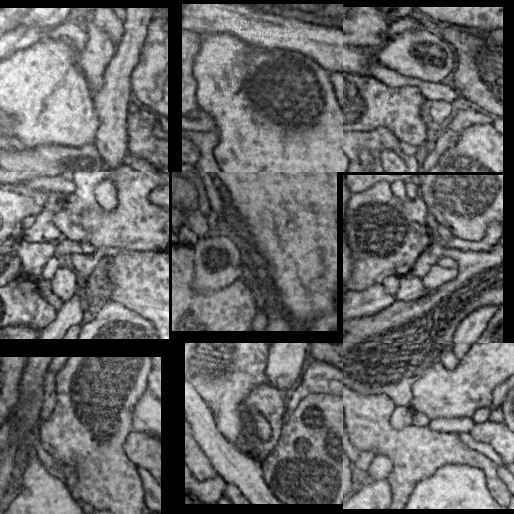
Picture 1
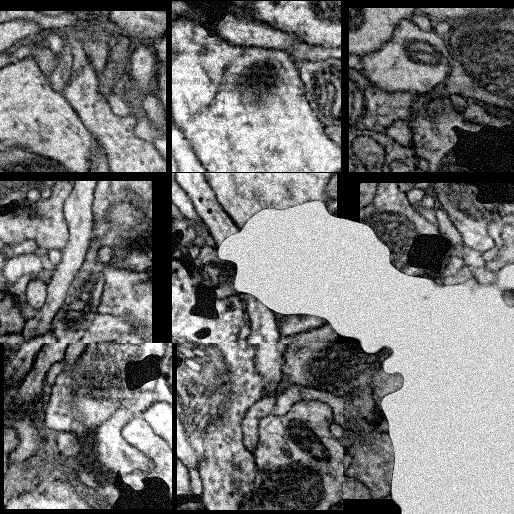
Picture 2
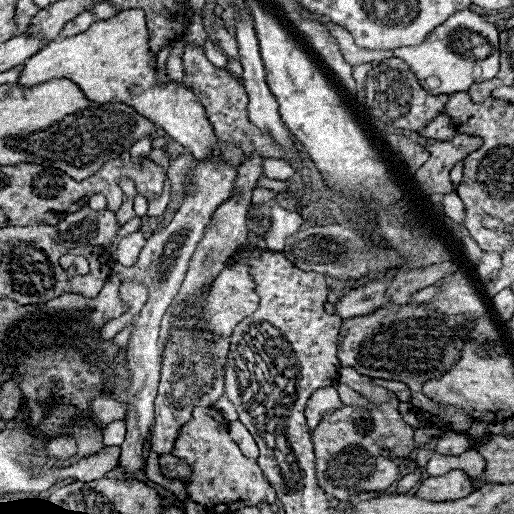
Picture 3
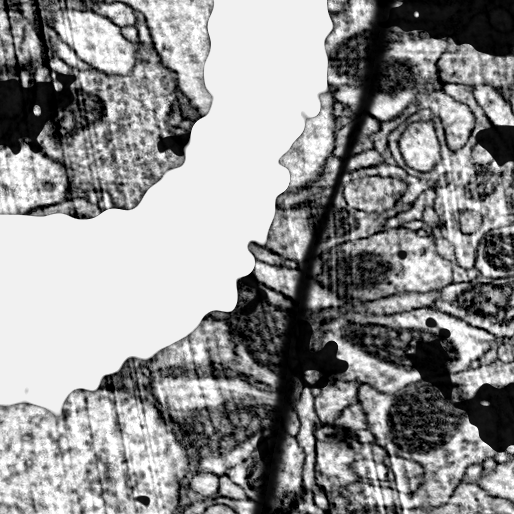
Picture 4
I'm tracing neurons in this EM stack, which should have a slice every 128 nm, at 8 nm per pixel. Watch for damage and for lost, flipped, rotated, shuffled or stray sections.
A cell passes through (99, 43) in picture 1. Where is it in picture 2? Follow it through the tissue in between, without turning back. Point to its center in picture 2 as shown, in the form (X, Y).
(136, 166)

